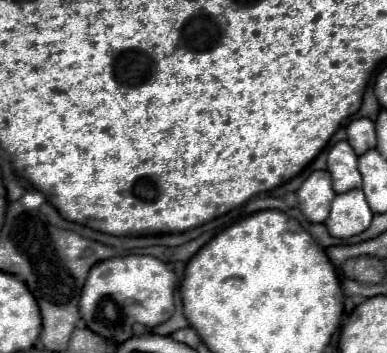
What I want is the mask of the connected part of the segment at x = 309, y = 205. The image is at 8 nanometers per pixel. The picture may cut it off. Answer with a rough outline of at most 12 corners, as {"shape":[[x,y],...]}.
{"shape":[[314,170],[298,188],[308,222],[324,222],[336,196],[328,170]]}

